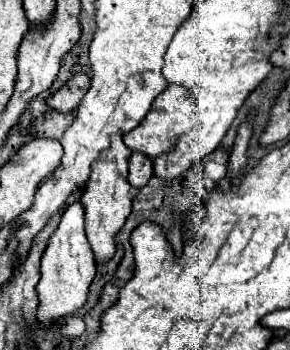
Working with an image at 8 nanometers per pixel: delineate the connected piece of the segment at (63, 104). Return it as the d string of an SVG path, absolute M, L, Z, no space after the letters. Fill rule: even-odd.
M74 74L54 96L48 98L48 104L58 112L72 114L72 110L78 108L78 102L84 98L88 88L90 88L90 76Z

